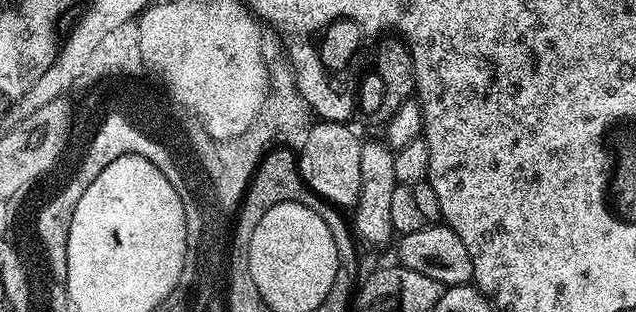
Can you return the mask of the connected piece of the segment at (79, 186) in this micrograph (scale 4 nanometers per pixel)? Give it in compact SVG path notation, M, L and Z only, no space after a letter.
M110 118L108 126L106 126L104 130L101 130L101 134L98 136L92 136L90 143L91 145L88 145L87 148L89 158L80 159L85 166L77 166L82 171L82 175L73 172L68 177L72 185L62 185L60 187L65 194L60 194L60 198L57 198L49 209L41 206L44 214L42 214L40 220L40 234L44 239L45 246L48 247L49 256L53 261L52 270L56 271L56 276L59 279L65 274L65 237L66 230L69 229L69 220L71 216L75 216L75 204L79 204L83 192L87 192L87 187L97 179L99 172L103 172L103 168L107 168L107 164L112 164L115 160L119 160L119 156L131 156L132 154L135 156L143 156L145 154L153 154L153 158L157 158L157 162L161 162L161 166L165 166L163 176L167 176L171 188L182 185L181 178L175 173L173 165L170 165L170 161L167 160L165 153L163 153L161 149L158 149L157 146L153 146L151 142L147 142L144 136L136 134L134 129L124 124L119 118Z

